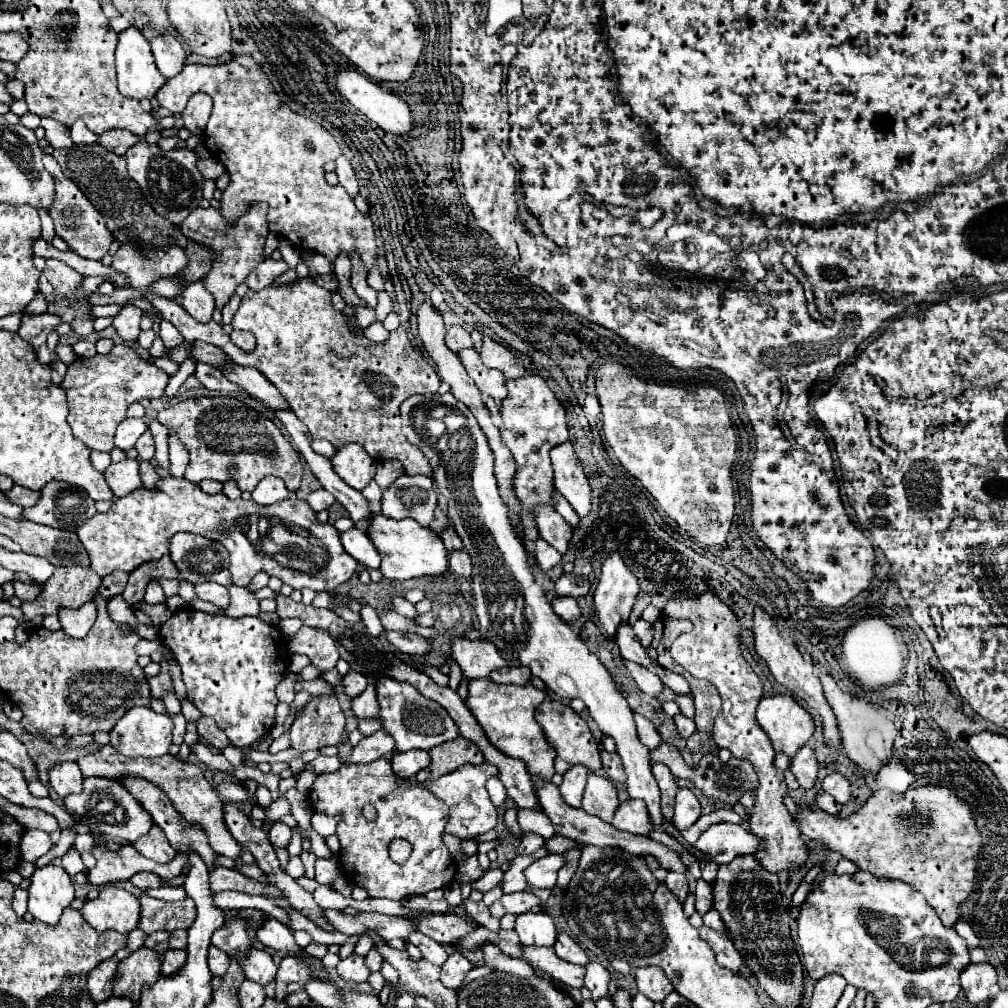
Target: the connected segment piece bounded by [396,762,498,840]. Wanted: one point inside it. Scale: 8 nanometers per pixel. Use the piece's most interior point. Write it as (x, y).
(464, 792)

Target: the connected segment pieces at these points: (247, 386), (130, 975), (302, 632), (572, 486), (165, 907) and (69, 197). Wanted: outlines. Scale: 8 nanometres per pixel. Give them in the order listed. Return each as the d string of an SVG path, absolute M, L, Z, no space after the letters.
M238 364L226 366L224 368L224 376L238 384L242 390L246 390L252 398L260 400L264 406L272 408L272 410L288 410L288 402L282 398L282 394L278 394L278 390L264 378L264 374L260 374L254 368L244 368Z
M138 948L118 964L114 980L114 996L128 996L134 1002L140 998L144 982L156 982L160 978L160 956L152 948Z
M302 626L290 640L288 648L296 654L304 654L310 658L310 664L316 666L322 674L328 668L334 668L338 662L338 650L330 634L324 630L312 630L308 626Z
M570 441L552 448L550 460L554 466L554 488L572 504L578 516L586 516L590 512L590 486Z
M142 894L140 906L142 912L138 928L146 934L152 934L156 930L188 930L196 918L196 906L190 898L184 902L164 902Z
M44 154L42 162L44 162L44 168L52 174L54 184L56 184L56 202L52 206L52 212L50 212L50 216L54 220L54 226L56 226L56 234L60 238L64 238L68 242L68 246L76 254L80 254L80 256L84 256L88 260L102 260L102 256L108 254L108 248L110 248L110 244L114 240L112 234L110 234L110 228L104 222L104 218L88 202L88 198L80 192L80 188L70 178L64 176L64 172L60 170L60 164L54 162L52 154Z

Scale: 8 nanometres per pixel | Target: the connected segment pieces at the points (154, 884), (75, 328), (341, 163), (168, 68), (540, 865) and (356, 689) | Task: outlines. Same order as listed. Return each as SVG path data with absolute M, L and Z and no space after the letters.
M138 872L136 874L136 882L132 882L132 886L136 886L136 888L146 892L148 888L160 888L160 886L166 886L166 884L162 884L162 880L152 872Z
M84 318L76 320L70 326L72 326L72 332L80 334L80 336L88 336L90 332L94 332L94 320L90 320L90 318L88 320L84 320Z
M340 156L340 158L336 160L336 174L338 174L338 178L340 178L340 184L346 188L346 192L348 192L350 198L354 200L354 198L358 196L358 180L356 180L356 176L354 176L354 170L352 170L350 162L348 162L344 156Z
M158 36L150 44L152 44L152 54L156 58L156 66L160 74L164 74L166 80L180 74L186 60L182 44L174 36Z
M548 854L548 856L532 862L524 870L528 886L532 886L532 888L554 888L556 874L562 866L564 866L562 854Z
M350 670L350 672L342 678L342 686L344 686L344 692L348 694L348 698L358 696L358 694L366 688L366 684L368 684L366 676L360 674L360 672L354 672L354 670Z

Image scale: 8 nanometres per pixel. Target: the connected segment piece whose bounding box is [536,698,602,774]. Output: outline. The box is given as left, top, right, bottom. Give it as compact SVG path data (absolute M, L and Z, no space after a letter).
M544 700L540 704L540 708L536 710L536 722L540 724L546 742L556 750L556 758L554 758L554 768L558 774L564 774L564 770L568 770L574 764L584 764L590 770L598 770L602 766L600 762L600 752L596 742L592 740L592 734L586 726L586 722L568 706L562 704L558 700Z

